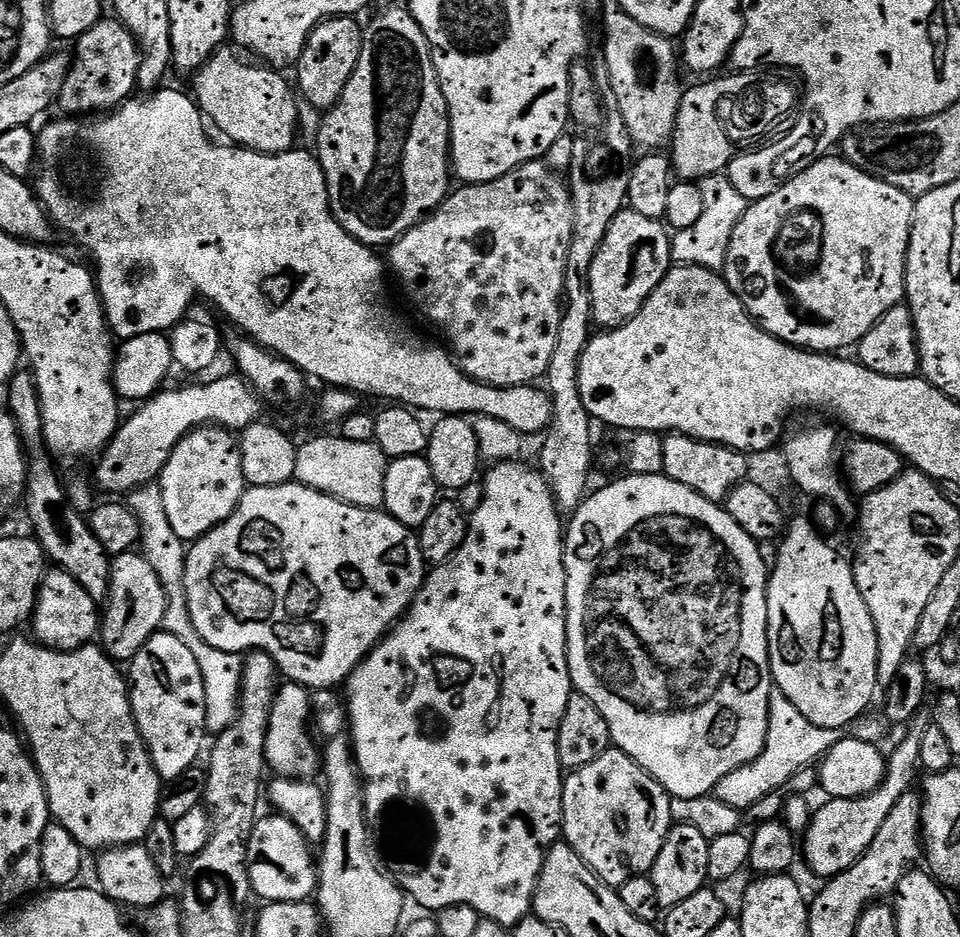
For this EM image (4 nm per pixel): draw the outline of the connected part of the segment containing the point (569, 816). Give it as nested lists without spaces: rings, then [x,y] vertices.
[[[613,746],[602,758],[596,758],[586,766],[575,769],[567,777],[564,789],[564,826],[563,831],[572,836],[580,836],[574,840],[574,847],[597,873],[605,874],[611,868],[621,864],[633,876],[651,873],[656,859],[661,859],[668,834],[674,827],[672,820],[673,797],[669,796],[663,784],[659,784],[634,758]]]

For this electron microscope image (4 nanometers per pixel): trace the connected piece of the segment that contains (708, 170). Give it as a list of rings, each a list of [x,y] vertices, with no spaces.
[[[729,74],[725,80],[708,78],[705,84],[696,84],[685,91],[680,98],[680,110],[676,115],[676,131],[670,141],[670,159],[677,177],[688,182],[703,181],[706,176],[723,173],[734,157],[730,155],[728,141],[720,132],[720,124],[716,124],[716,100],[724,96],[724,92],[736,92],[740,88],[740,80],[735,74]]]

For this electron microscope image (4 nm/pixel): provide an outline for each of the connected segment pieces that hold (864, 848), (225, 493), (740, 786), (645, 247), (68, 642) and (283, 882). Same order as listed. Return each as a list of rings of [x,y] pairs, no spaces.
[[[908,736],[896,748],[896,768],[889,767],[885,781],[880,787],[869,792],[867,796],[854,798],[829,799],[820,809],[815,809],[811,823],[806,829],[802,856],[808,859],[812,872],[816,876],[831,878],[841,876],[846,870],[863,861],[864,855],[870,850],[874,838],[878,838],[878,830],[882,830],[882,822],[890,818],[890,810],[907,794],[912,785],[912,775],[918,772],[920,759],[920,737]]]
[[[219,426],[193,428],[181,438],[158,477],[166,510],[185,542],[195,542],[230,518],[246,491],[240,442],[235,431]]]
[[[773,691],[768,707],[768,740],[764,743],[762,754],[746,766],[730,773],[718,789],[719,799],[731,807],[748,810],[759,800],[784,790],[784,787],[799,774],[803,768],[815,765],[824,759],[832,747],[842,739],[839,728],[823,728],[815,725],[786,694]]]
[[[631,210],[619,212],[590,266],[593,321],[611,330],[633,320],[673,264],[670,232],[661,221]]]
[[[52,570],[40,581],[40,599],[32,613],[30,628],[36,631],[35,639],[44,647],[55,648],[58,652],[73,652],[89,647],[95,636],[97,639],[102,628],[102,612],[97,600],[90,598],[90,594],[70,578],[70,574]]]
[[[261,815],[248,838],[248,877],[253,893],[269,904],[311,901],[318,892],[318,860],[312,857],[313,845],[294,821],[271,815]]]

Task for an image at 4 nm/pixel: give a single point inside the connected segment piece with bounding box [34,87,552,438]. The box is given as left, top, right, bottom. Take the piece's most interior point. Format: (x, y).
(164, 213)

